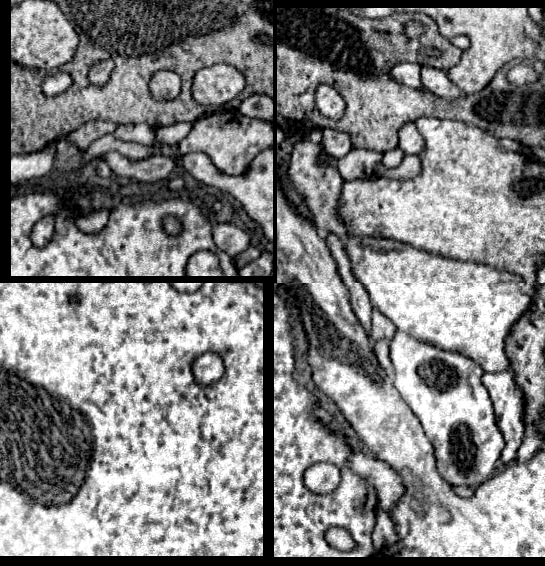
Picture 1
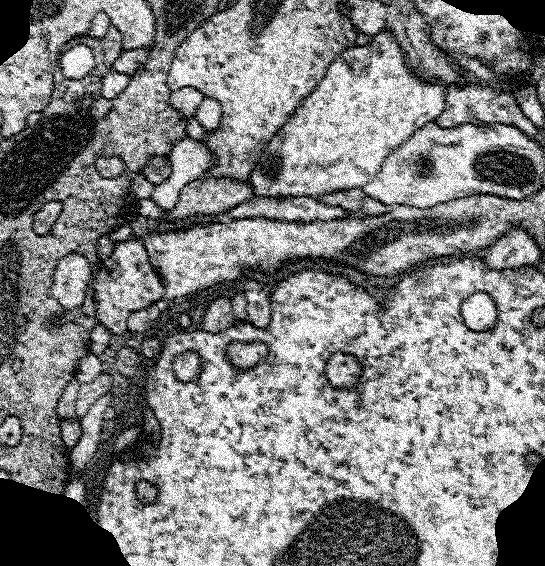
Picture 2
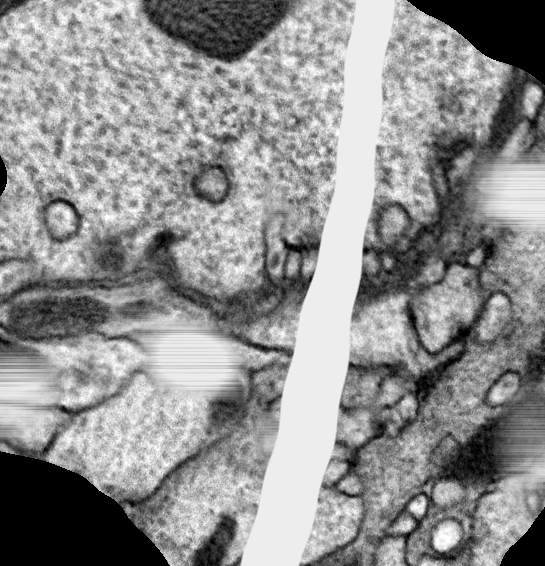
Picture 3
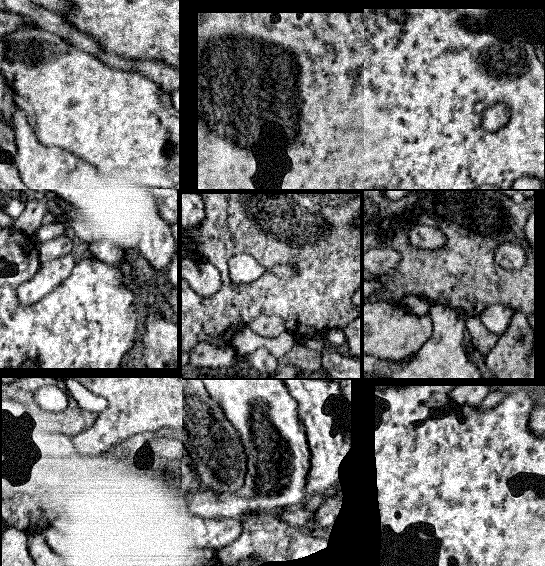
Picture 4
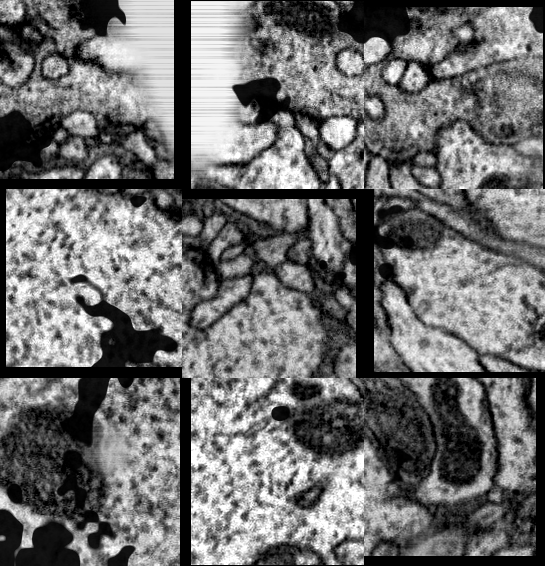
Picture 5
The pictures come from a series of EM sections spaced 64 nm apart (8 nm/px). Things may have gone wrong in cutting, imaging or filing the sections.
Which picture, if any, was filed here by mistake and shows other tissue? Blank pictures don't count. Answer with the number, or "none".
none

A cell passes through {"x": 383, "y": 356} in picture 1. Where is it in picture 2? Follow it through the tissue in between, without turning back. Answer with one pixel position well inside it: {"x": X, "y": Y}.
{"x": 374, "y": 208}

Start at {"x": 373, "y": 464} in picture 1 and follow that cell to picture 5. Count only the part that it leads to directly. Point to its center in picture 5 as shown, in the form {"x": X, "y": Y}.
{"x": 466, "y": 461}

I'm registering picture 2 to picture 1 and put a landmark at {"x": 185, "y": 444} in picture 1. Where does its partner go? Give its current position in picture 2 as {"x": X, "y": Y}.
{"x": 406, "y": 416}

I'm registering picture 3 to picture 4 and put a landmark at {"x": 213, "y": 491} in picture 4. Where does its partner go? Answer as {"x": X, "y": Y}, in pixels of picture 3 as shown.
{"x": 9, "y": 295}

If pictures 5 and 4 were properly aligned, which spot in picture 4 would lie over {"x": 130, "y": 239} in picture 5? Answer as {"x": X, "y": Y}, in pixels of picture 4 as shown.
{"x": 498, "y": 446}

